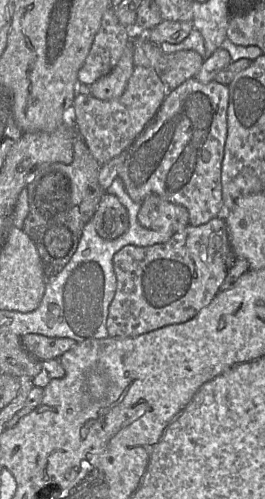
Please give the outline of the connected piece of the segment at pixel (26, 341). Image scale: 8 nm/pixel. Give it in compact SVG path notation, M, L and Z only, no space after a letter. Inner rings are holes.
M27 334L21 337L21 344L25 350L40 361L58 359L76 343L70 338L52 338L38 334Z

